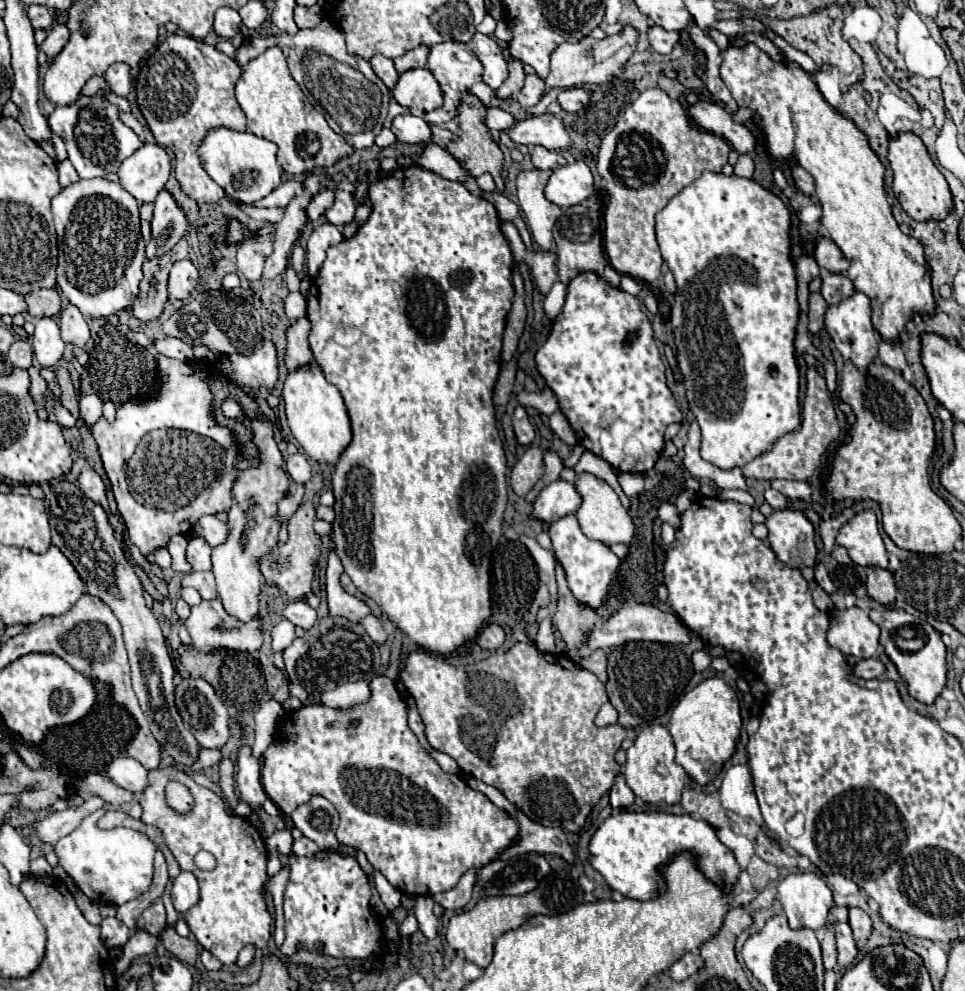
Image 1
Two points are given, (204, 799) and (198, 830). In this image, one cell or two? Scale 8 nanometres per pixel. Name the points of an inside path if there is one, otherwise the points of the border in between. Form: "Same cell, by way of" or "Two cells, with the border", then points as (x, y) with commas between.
Same cell, by way of (204, 817)

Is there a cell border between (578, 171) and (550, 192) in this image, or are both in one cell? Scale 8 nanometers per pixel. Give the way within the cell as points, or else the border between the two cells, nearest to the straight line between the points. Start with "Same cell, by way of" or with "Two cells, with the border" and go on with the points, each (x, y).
Same cell, by way of (569, 180), (559, 188)

